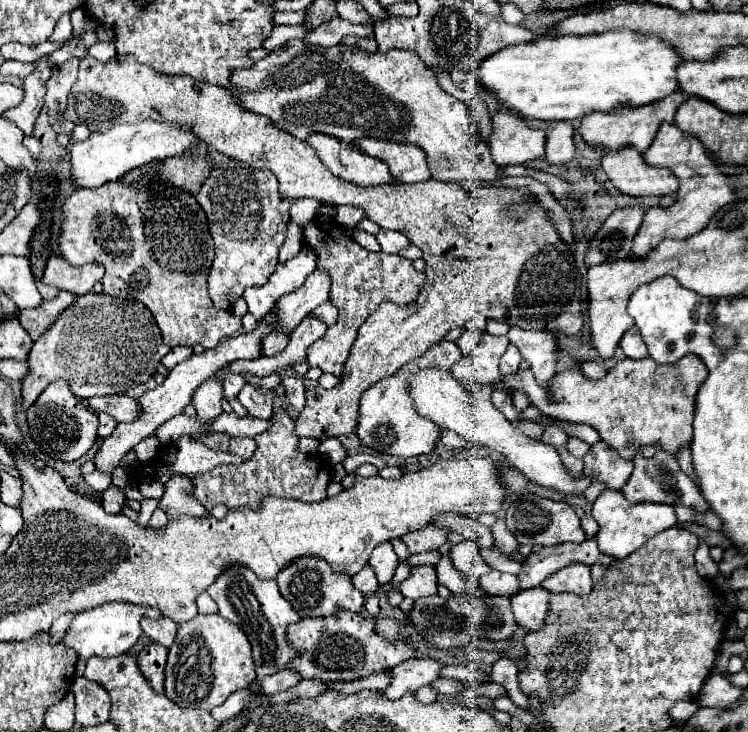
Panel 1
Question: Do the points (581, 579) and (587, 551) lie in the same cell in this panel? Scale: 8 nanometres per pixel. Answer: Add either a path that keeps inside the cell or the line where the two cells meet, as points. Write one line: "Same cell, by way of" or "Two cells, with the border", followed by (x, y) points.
Two cells, with the border (542, 586), (542, 583), (549, 576), (551, 576), (551, 574), (557, 573), (559, 570), (565, 569), (567, 566), (585, 565), (591, 568)

